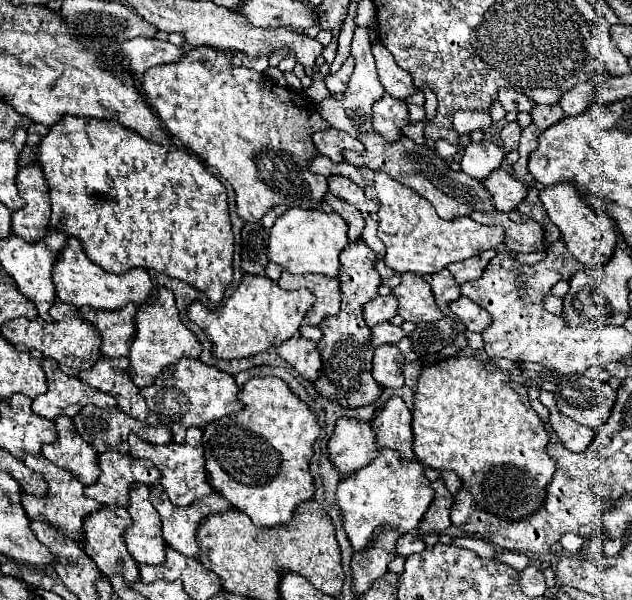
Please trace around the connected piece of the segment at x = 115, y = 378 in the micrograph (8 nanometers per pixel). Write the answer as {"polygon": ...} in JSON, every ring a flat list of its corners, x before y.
{"polygon":[[101,357,89,371,79,373,79,379,103,393,115,397,117,405,131,417,139,419,145,425,157,425,157,415,147,407,145,399,139,395,139,389,133,385,127,375,127,357]]}

